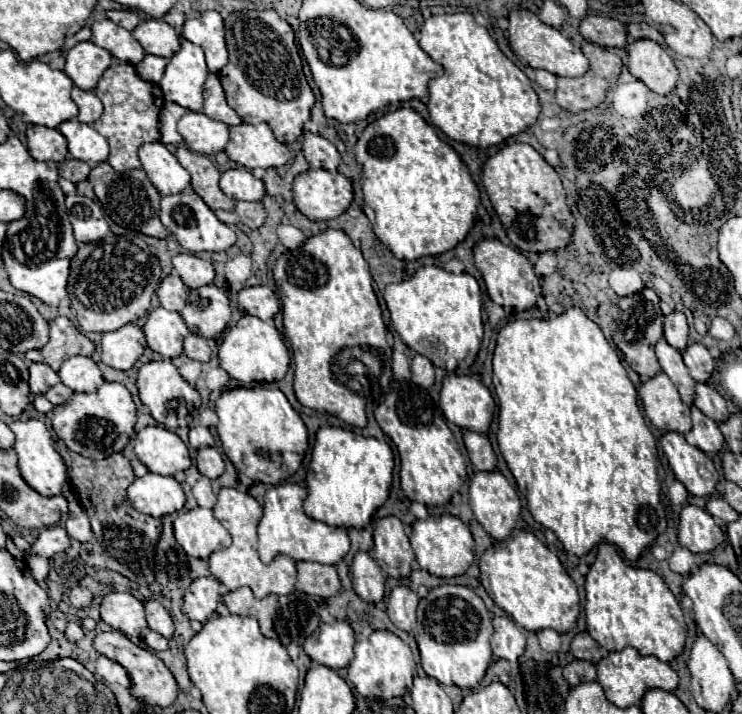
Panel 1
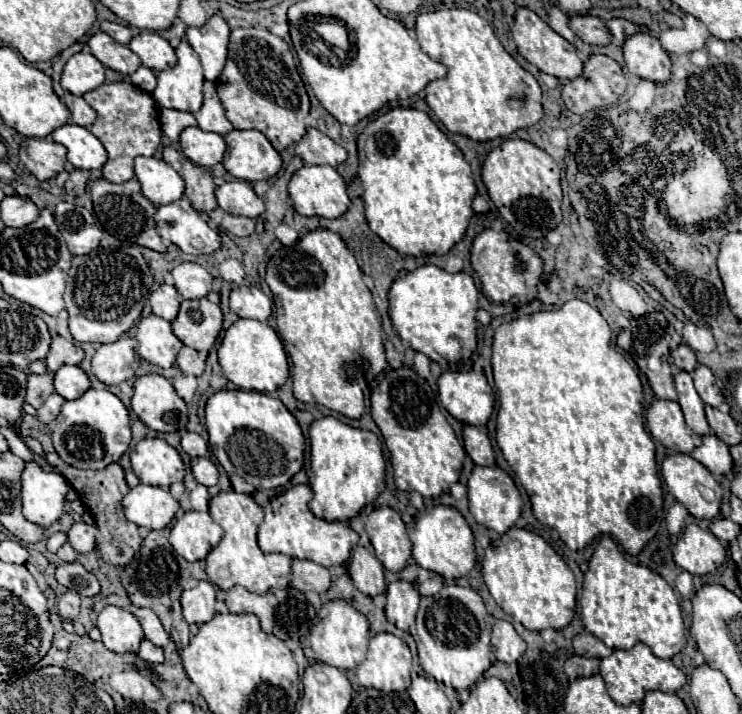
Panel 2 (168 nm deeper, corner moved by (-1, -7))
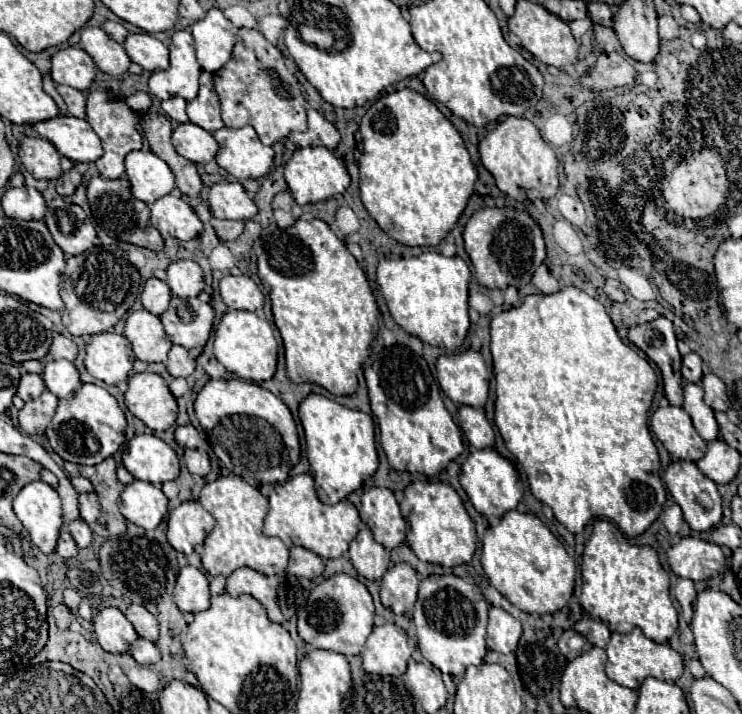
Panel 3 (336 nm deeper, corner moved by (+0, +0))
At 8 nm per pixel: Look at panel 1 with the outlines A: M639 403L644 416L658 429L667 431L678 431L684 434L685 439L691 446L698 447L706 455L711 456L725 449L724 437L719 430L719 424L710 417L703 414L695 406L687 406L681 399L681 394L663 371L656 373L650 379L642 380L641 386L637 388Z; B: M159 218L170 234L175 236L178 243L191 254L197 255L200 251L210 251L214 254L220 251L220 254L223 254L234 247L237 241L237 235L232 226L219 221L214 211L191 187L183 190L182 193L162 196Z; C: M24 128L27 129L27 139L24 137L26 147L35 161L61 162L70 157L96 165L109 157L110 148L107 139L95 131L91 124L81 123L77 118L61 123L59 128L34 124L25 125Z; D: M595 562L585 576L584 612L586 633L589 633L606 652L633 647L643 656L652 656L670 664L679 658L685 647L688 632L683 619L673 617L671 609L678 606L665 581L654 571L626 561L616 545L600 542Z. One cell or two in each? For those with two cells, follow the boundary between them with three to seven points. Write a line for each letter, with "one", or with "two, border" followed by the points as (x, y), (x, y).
A: two, border (689, 407), (691, 426), (684, 434)
B: one
C: two, border (58, 128), (66, 141), (69, 156)
D: one

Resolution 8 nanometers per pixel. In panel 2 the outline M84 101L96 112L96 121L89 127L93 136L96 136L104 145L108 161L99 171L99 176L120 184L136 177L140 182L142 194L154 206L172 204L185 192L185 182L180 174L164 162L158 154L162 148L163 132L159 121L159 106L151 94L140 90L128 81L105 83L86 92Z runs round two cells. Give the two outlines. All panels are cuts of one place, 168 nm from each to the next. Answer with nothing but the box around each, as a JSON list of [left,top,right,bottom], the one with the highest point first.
[[84,81,163,184],[133,155,185,206]]

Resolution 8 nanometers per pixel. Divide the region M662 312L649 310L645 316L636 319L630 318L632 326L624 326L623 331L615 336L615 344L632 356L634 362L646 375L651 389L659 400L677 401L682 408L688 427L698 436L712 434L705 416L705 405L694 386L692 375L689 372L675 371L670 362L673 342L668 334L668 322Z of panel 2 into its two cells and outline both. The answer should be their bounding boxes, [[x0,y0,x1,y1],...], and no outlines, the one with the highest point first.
[[615,310,677,401],[673,371,712,436]]

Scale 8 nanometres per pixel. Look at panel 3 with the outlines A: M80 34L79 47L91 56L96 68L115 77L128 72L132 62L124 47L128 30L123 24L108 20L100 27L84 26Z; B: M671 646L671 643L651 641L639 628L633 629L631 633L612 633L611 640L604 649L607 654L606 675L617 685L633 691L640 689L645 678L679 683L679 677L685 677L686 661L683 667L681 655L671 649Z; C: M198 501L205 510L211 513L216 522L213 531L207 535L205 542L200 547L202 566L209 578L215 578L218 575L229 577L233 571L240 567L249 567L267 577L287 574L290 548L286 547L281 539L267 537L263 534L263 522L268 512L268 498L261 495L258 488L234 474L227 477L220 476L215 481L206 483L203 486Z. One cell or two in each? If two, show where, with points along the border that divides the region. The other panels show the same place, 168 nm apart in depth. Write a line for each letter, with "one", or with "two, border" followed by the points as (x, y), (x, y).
A: two, border (100, 27), (112, 38), (123, 44)
B: one
C: one

